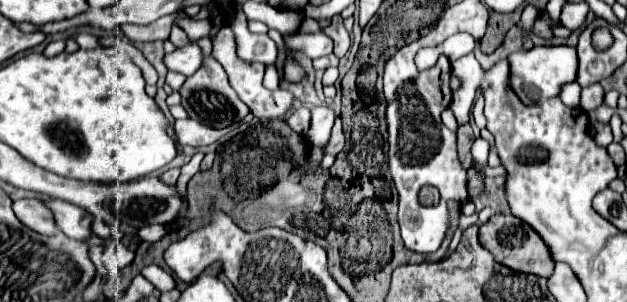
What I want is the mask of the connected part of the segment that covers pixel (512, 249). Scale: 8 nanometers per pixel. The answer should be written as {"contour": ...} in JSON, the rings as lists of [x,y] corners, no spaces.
{"contour":[[[495,214],[489,218],[489,222],[481,224],[479,242],[481,246],[485,246],[485,250],[489,250],[497,258],[497,262],[507,266],[509,270],[535,274],[541,278],[549,278],[549,274],[553,272],[555,262],[551,260],[547,244],[537,236],[537,232],[533,232],[533,228],[529,228],[525,222],[521,222],[513,214]]]}

